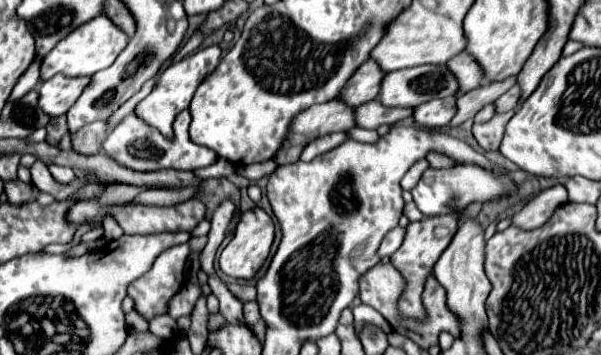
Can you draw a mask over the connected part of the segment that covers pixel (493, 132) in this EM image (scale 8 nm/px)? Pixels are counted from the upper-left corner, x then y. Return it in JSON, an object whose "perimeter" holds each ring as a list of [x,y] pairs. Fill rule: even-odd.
{"perimeter":[[[505,113],[505,115],[495,115],[491,121],[487,123],[475,123],[473,125],[473,135],[477,139],[477,143],[485,149],[485,151],[497,151],[505,133],[505,125],[507,121],[513,117],[513,113]]]}

